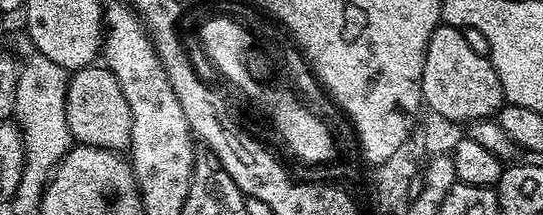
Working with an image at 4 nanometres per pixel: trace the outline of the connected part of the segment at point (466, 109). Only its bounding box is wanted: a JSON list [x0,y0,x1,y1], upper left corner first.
[422,24,504,124]

